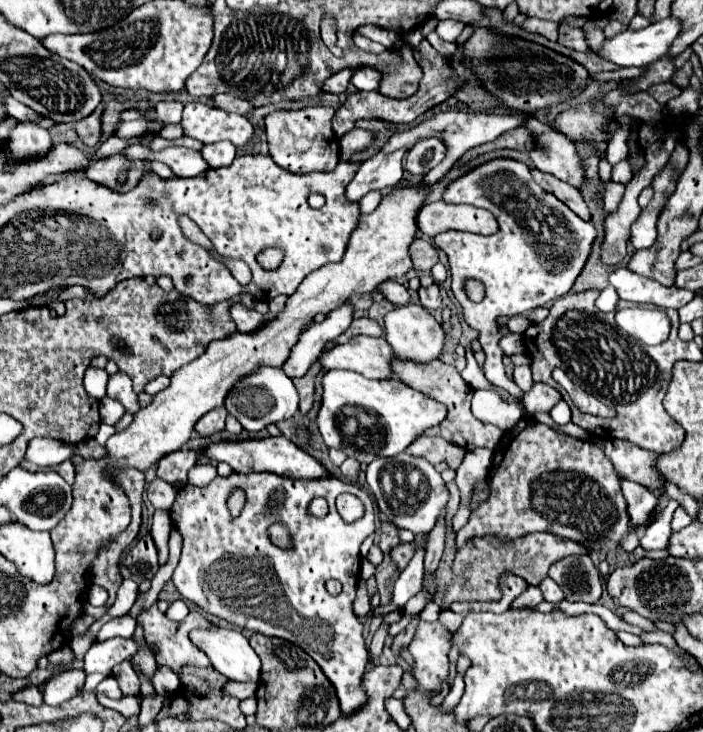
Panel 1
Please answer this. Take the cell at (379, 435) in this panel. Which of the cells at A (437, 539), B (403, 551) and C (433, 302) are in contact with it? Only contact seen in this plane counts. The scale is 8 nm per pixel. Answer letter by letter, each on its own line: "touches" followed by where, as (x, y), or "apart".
A: apart
B: apart
C: apart

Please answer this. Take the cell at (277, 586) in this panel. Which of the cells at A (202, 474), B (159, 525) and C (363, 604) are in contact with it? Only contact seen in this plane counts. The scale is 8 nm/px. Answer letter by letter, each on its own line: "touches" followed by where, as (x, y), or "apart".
A: touches (201, 486)
B: touches (170, 519)
C: touches (354, 600)

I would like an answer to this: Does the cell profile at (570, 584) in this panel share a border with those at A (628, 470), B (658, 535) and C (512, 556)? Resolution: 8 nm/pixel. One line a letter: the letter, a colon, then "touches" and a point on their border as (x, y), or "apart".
A: apart
B: apart
C: touches (563, 558)

